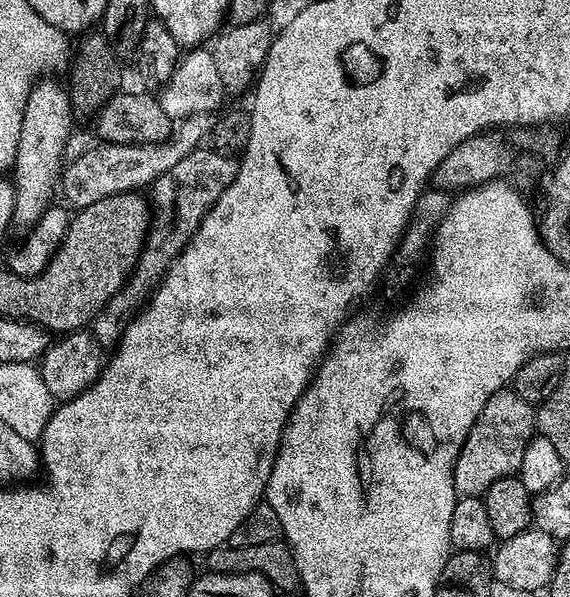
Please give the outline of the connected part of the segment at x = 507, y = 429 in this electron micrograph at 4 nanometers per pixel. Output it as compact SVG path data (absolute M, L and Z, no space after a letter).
M508 387L497 390L489 399L489 403L485 403L477 423L473 423L473 427L457 455L457 463L455 464L456 494L465 497L482 497L484 493L489 491L489 487L493 483L497 483L497 479L516 476L522 467L526 448L529 447L536 433L537 413L533 406L525 399L521 399L521 395L517 395L514 388Z

